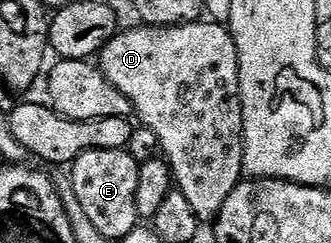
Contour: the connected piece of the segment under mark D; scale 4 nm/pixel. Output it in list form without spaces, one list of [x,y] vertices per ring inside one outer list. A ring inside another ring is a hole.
[[[204,23],[179,24],[178,26],[170,26],[169,28],[135,26],[136,28],[130,29],[129,32],[124,32],[124,30],[117,31],[112,41],[98,53],[98,67],[111,84],[118,86],[118,90],[122,90],[122,94],[126,94],[126,98],[130,98],[135,119],[143,127],[154,130],[154,134],[158,134],[160,152],[163,159],[168,162],[168,169],[172,171],[172,183],[175,191],[185,196],[186,202],[190,202],[194,214],[201,222],[212,222],[215,221],[217,214],[222,210],[226,198],[230,198],[230,194],[234,194],[234,190],[241,184],[242,177],[244,176],[244,115],[242,114],[242,106],[240,105],[238,50],[236,49],[236,43],[231,31],[223,23],[220,23],[221,25]]]

